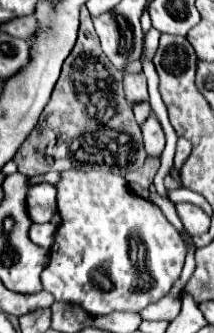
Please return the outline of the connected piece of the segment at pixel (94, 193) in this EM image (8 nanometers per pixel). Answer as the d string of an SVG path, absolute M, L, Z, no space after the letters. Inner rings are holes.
M65 171L57 185L57 205L63 221L55 231L49 265L41 273L43 289L49 291L55 301L79 305L95 317L113 311L139 313L159 301L179 279L187 255L179 231L167 221L159 207L135 195L121 175L107 171Z

